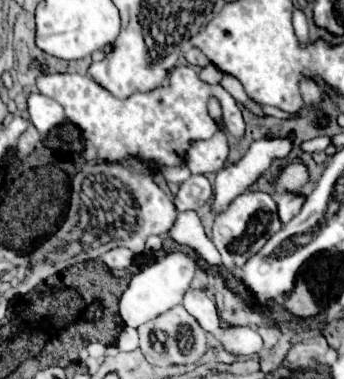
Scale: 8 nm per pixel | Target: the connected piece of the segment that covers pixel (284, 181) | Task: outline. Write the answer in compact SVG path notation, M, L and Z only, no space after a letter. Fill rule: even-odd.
M294 161L290 163L282 173L280 177L274 181L276 187L286 187L288 191L296 191L300 193L304 189L304 185L308 185L308 171L306 167L302 165L302 161Z

